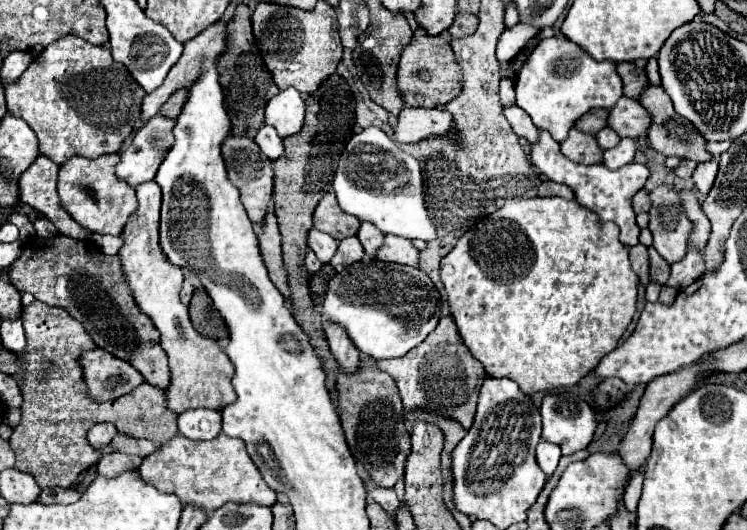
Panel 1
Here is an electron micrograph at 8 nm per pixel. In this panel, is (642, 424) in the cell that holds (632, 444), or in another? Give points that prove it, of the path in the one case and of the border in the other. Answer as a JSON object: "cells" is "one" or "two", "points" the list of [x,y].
{"cells":"one","points":[[637,434]]}

